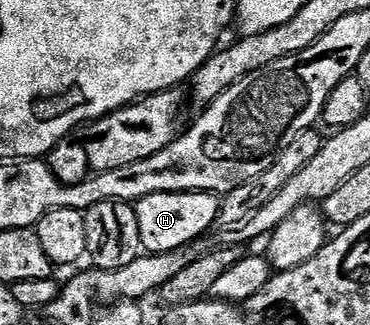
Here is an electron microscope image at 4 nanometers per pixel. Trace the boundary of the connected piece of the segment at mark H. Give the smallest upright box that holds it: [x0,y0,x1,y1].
[133,192,221,252]

